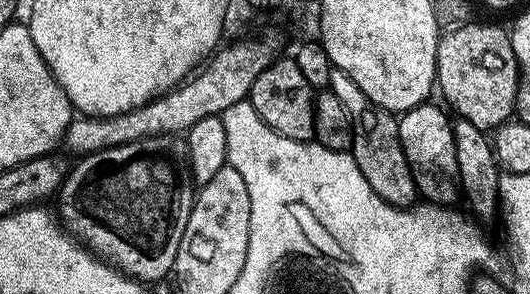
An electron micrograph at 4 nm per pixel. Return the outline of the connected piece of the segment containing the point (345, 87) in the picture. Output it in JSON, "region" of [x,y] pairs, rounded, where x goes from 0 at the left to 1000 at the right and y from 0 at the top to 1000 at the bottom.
{"region":[[[632,248],[621,313],[636,340],[636,354],[651,367],[658,395],[662,425],[658,520],[666,558],[674,558],[674,585],[689,599],[689,626],[696,626],[704,660],[745,724],[768,728],[781,718],[792,697],[794,677],[787,653],[787,626],[779,626],[779,599],[772,588],[772,558],[764,558],[764,531],[757,531],[751,412],[740,391],[698,361],[674,299],[643,252]]]}

